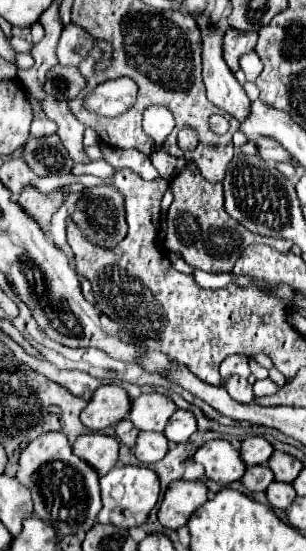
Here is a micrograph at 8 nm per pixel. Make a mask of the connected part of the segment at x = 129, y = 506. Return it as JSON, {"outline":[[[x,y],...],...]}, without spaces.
{"outline":[[[124,465],[114,467],[110,473],[100,477],[100,493],[102,493],[102,509],[98,513],[98,523],[130,529],[142,525],[148,513],[154,509],[160,493],[160,481],[158,475],[148,467]]]}

